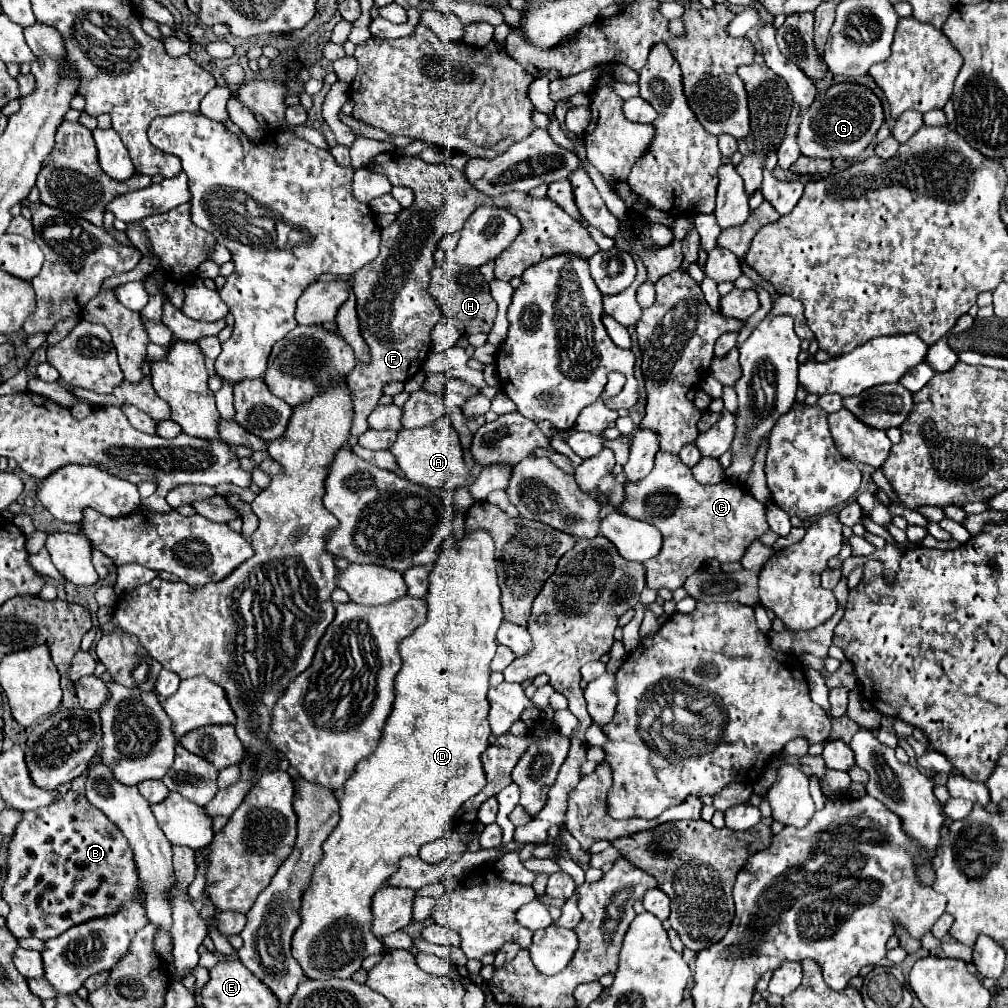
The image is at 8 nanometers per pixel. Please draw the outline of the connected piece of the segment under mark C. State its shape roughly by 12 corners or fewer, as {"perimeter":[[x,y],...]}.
{"perimeter":[[679,456],[625,486],[621,512],[663,534],[647,586],[741,562],[767,530],[747,488],[699,484]]}

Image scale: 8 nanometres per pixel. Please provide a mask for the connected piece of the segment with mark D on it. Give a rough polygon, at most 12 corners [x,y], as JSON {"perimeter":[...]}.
{"perimeter":[[449,538],[377,750],[345,782],[293,956],[351,978],[371,898],[487,780],[503,622]]}

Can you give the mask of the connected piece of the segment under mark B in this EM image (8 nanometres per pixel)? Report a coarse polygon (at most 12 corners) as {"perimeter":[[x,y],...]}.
{"perimeter":[[71,790],[23,814],[3,900],[55,938],[137,888],[127,838]]}

